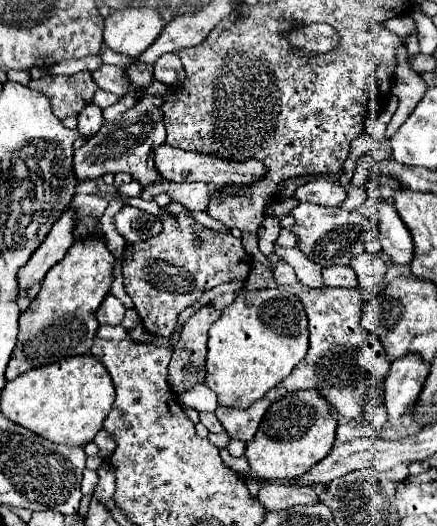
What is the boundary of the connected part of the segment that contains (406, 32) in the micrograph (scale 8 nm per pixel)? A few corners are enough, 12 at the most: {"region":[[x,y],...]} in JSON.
{"region":[[395,17],[385,21],[385,27],[407,39],[417,33],[411,17]]}

